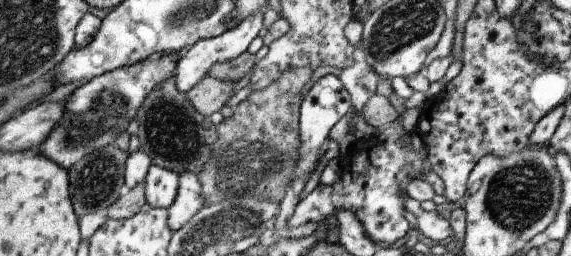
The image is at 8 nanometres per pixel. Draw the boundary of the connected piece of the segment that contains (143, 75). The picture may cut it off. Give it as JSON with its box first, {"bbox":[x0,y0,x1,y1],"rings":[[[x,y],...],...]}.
{"bbox":[37,53,177,170],"rings":[[[177,53],[153,56],[139,63],[105,72],[71,92],[63,100],[64,112],[60,122],[37,148],[39,154],[47,156],[53,162],[57,162],[58,167],[67,170],[90,151],[114,144],[115,139],[134,119],[137,108],[142,105],[145,96],[156,85],[162,83],[163,79],[174,75],[177,58]]]}

